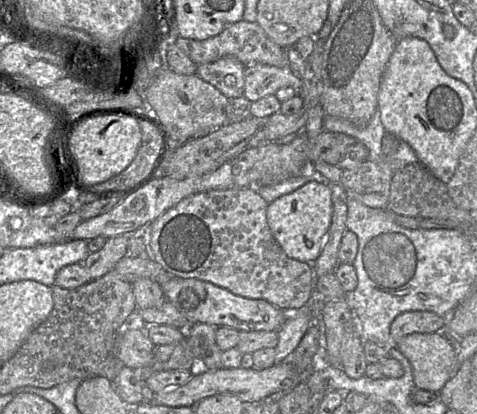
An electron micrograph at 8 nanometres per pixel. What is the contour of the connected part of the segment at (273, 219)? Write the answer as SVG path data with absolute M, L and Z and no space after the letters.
M310 181L267 206L271 234L287 257L313 264L320 254L332 218L331 190L326 182Z

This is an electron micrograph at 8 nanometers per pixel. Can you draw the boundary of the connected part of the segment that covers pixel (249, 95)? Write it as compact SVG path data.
M256 64L247 66L244 72L243 96L254 103L260 99L274 95L279 89L291 87L297 95L301 95L302 80L294 74L290 65L284 67Z

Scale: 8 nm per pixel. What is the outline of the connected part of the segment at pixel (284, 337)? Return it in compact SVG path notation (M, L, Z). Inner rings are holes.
M308 304L297 311L286 312L286 320L277 331L278 344L275 347L275 364L282 362L296 349L311 324Z

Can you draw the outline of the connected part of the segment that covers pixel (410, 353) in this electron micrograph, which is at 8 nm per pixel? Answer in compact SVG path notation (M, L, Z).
M412 333L394 343L408 359L417 388L440 392L458 368L458 354L440 333Z

